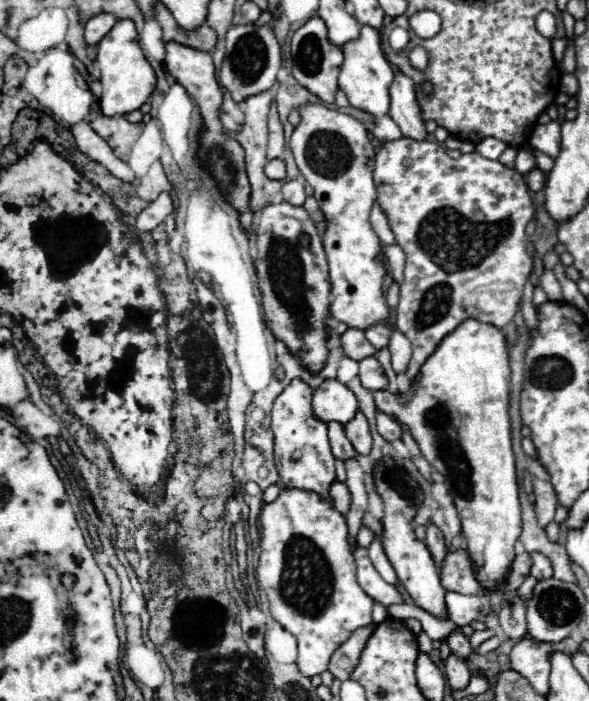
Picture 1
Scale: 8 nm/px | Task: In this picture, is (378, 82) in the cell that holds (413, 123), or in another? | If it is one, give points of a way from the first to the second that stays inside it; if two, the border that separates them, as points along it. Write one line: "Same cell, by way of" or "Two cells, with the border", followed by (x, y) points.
Two cells, with the border (395, 71), (395, 78), (389, 89), (390, 114), (393, 121), (401, 129), (403, 137)

